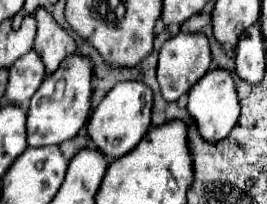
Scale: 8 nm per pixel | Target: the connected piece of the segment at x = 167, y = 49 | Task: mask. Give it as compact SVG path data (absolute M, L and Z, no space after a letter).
M178 32L174 38L164 42L158 58L158 84L162 90L162 98L166 102L176 102L210 70L210 62L212 62L212 56L208 48L208 38L204 34Z

